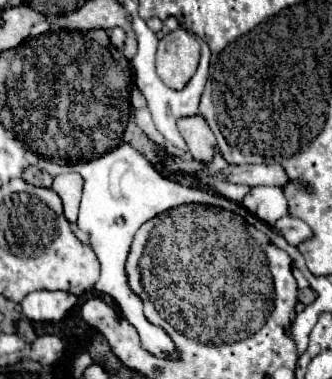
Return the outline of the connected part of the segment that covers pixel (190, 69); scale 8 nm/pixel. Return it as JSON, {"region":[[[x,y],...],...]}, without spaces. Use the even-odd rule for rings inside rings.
{"region":[[[179,27],[159,41],[157,75],[171,89],[183,89],[199,63],[199,43],[193,33]]]}

